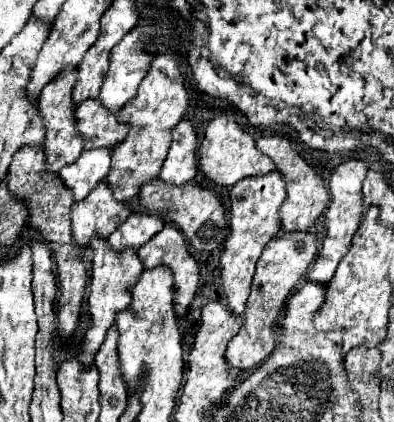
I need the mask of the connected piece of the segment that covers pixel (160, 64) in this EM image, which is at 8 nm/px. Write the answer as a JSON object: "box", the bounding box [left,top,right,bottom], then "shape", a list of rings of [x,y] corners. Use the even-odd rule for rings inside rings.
{"box":[106,50,188,202],"shape":[[[166,50],[164,54],[158,54],[152,60],[148,74],[144,76],[138,88],[138,96],[130,100],[124,108],[120,108],[120,114],[116,114],[118,122],[130,126],[126,140],[114,146],[112,150],[110,174],[106,176],[106,182],[118,202],[128,202],[140,192],[140,186],[144,182],[154,180],[158,176],[168,154],[172,138],[170,130],[182,120],[186,108],[188,108],[188,92],[184,88],[184,78],[178,70],[178,60],[170,50]]]}

